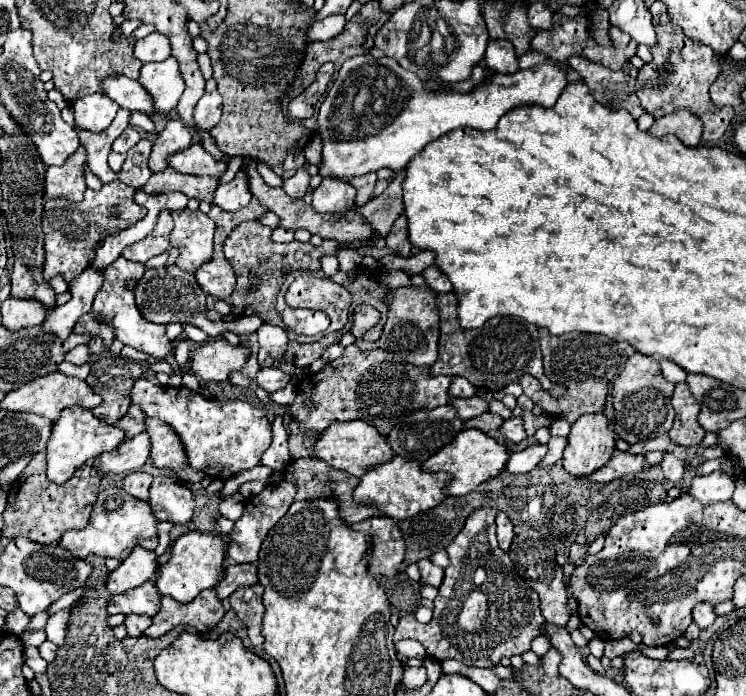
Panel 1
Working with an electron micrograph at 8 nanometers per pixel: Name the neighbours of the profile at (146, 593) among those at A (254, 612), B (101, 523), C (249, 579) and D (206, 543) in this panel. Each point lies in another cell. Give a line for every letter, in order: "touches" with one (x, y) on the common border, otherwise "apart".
A: apart
B: apart
C: apart
D: touches (157, 588)

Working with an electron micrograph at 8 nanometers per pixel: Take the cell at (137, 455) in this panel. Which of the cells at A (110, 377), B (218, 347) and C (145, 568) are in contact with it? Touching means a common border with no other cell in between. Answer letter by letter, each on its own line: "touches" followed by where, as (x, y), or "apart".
A: apart
B: apart
C: apart

